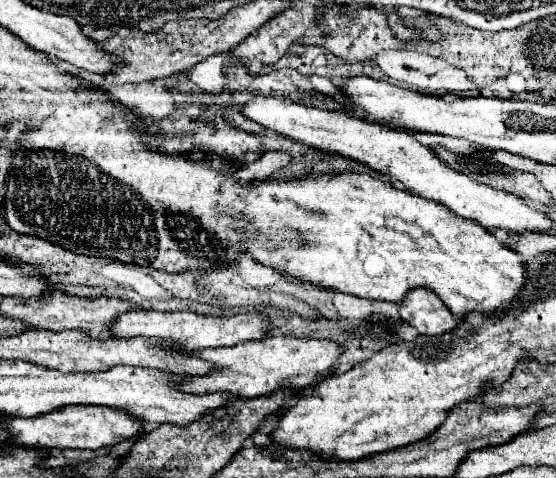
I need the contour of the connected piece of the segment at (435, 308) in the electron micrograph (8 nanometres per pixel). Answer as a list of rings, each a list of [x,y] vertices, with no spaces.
[[[416,289],[406,295],[400,303],[400,317],[422,335],[442,335],[458,325],[448,307],[444,307],[432,291],[424,289]]]

